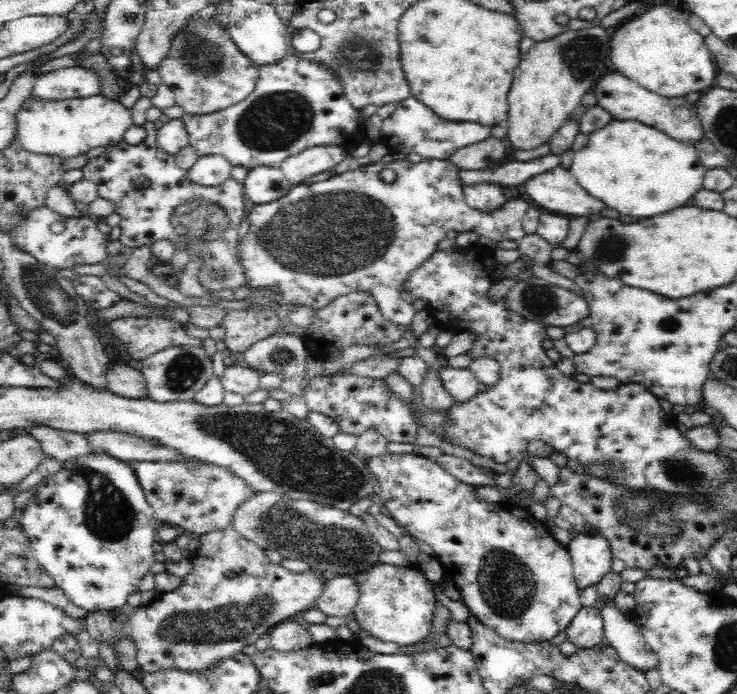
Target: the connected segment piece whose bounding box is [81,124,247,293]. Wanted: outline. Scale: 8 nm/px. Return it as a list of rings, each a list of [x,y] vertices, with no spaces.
[[[154,124],[145,125],[148,136],[143,142],[131,146],[122,141],[116,146],[108,147],[106,152],[98,158],[90,159],[82,168],[84,180],[97,185],[97,194],[115,205],[115,211],[120,215],[120,242],[124,249],[138,248],[138,246],[152,246],[155,240],[172,241],[175,249],[186,248],[191,258],[203,254],[204,264],[198,270],[198,281],[203,288],[213,293],[220,289],[235,289],[241,287],[247,280],[244,267],[238,259],[239,236],[244,229],[246,217],[243,184],[235,183],[228,178],[223,186],[202,187],[187,178],[187,172],[175,164],[175,157],[158,147],[157,129]]]

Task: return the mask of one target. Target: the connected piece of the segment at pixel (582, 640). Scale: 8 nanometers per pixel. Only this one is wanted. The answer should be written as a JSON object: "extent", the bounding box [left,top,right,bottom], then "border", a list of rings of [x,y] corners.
{"extent":[564,606,603,651],"border":[[[594,606],[583,607],[564,632],[566,632],[566,641],[576,645],[578,651],[602,645],[603,619],[600,610]]]}

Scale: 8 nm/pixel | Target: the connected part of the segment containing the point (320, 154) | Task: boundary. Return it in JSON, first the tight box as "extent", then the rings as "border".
{"extent":[281,144,348,186],"border":[[[335,144],[330,146],[312,146],[281,163],[281,172],[294,186],[304,183],[306,178],[330,171],[340,164],[348,151]]]}

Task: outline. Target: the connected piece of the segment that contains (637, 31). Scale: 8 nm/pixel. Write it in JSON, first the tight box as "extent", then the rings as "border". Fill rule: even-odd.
{"extent":[610,1,719,98],"border":[[[659,1],[618,27],[610,39],[610,58],[614,68],[650,92],[668,98],[684,97],[689,92],[704,93],[715,86],[719,70],[705,37],[690,28],[686,15]]]}

